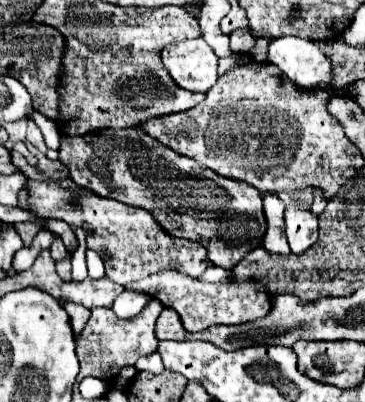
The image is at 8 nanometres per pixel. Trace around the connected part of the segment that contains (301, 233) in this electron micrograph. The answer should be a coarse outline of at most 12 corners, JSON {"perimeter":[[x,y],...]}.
{"perimeter":[[306,202],[286,208],[286,236],[294,254],[318,240],[318,216]]}

